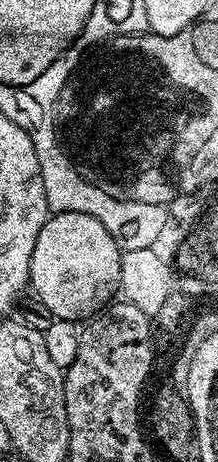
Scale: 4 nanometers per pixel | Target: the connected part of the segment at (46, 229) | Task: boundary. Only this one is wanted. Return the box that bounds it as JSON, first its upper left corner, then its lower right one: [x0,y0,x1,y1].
[30,213,123,322]

